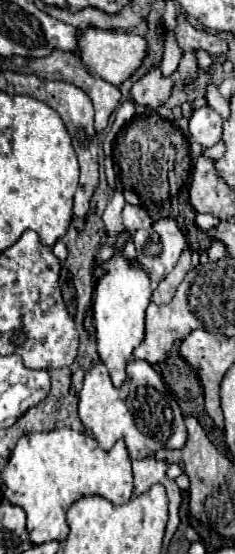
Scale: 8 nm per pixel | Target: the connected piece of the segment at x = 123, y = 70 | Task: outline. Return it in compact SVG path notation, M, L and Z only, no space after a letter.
M86 28L78 34L78 48L80 58L86 64L86 68L104 80L108 80L114 86L120 86L124 80L128 80L144 62L148 54L148 44L142 36L130 34L130 32L110 32L110 30L98 30L98 28Z

